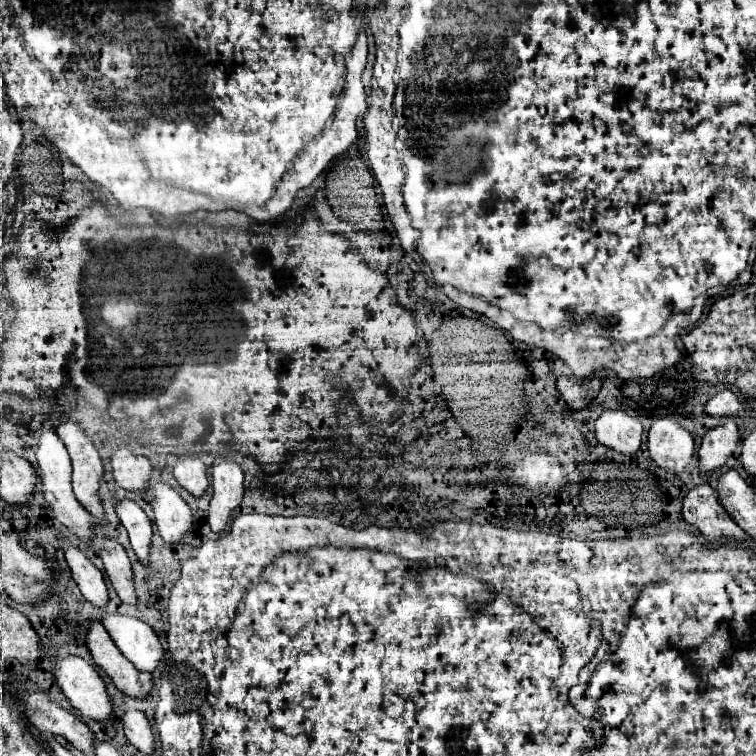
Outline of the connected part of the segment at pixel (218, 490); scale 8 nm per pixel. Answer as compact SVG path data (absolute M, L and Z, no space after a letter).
M221 461L211 471L213 497L209 503L209 527L219 533L227 529L231 513L243 499L243 469L235 461Z

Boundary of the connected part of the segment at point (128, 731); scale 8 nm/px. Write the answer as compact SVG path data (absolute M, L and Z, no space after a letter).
M125 711L121 717L121 723L125 729L125 737L129 739L131 745L141 749L143 753L149 753L153 749L155 737L147 717L141 711Z

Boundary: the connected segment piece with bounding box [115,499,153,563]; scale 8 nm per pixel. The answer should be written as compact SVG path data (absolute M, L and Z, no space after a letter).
M121 499L115 505L115 513L121 521L121 525L127 529L129 533L129 541L133 551L137 553L141 563L147 563L147 555L149 555L149 543L151 543L151 521L145 515L145 511L129 499Z

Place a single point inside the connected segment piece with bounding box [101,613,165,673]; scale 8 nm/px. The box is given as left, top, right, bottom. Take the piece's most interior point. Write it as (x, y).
(137, 640)

